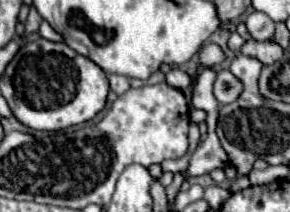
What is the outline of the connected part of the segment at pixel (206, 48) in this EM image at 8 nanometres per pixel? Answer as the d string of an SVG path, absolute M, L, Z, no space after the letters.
M215 43L203 45L203 47L199 49L199 67L197 67L197 75L199 75L203 69L211 67L211 65L223 63L225 57L227 57L227 55L223 53L223 49L221 49L219 45L215 45Z

